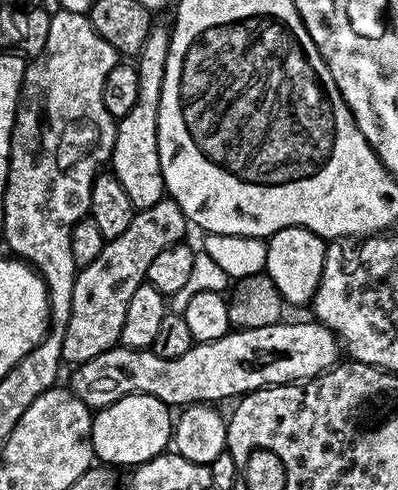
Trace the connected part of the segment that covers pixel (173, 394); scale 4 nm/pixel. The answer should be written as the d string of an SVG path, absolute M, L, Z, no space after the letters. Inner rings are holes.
M281 319L266 327L253 329L233 328L222 339L194 343L186 355L163 357L154 355L149 347L146 349L129 349L113 347L110 351L102 351L102 355L94 355L86 363L75 366L71 370L70 388L86 407L93 411L104 409L110 403L122 399L126 395L154 395L154 399L162 399L169 407L187 407L197 403L216 403L219 397L243 398L245 393L253 393L256 389L265 389L268 385L295 385L311 381L327 373L342 357L340 338L315 319L309 321L287 321Z

